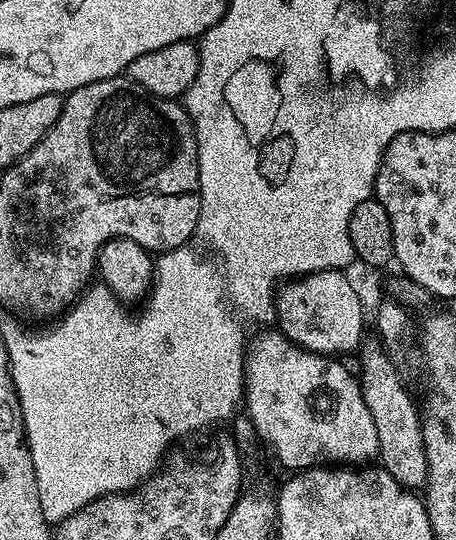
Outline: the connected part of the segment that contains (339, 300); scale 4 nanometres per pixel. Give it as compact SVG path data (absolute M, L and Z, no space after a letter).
M332 269L309 273L306 277L290 279L278 288L275 298L275 321L280 332L288 341L294 341L300 349L309 353L324 353L326 355L341 355L337 353L356 354L363 344L361 336L365 333L365 309L361 306L361 297L357 289L345 278L344 272Z

